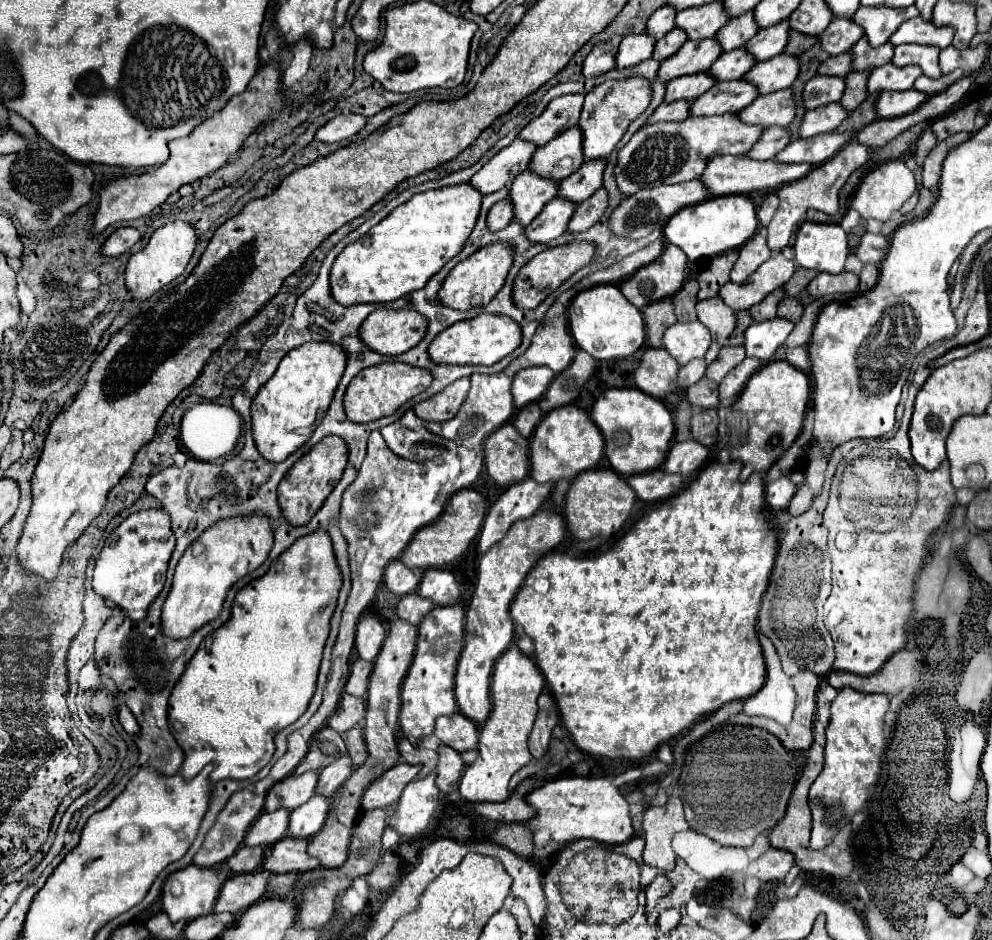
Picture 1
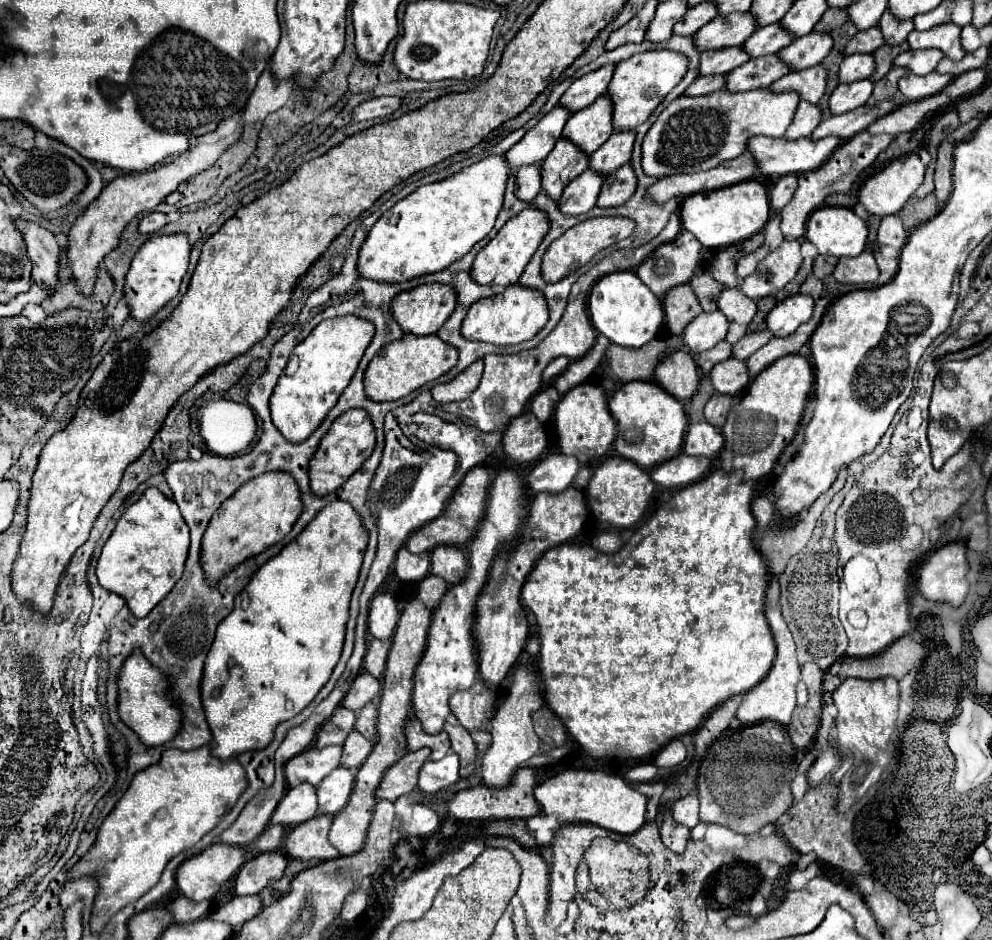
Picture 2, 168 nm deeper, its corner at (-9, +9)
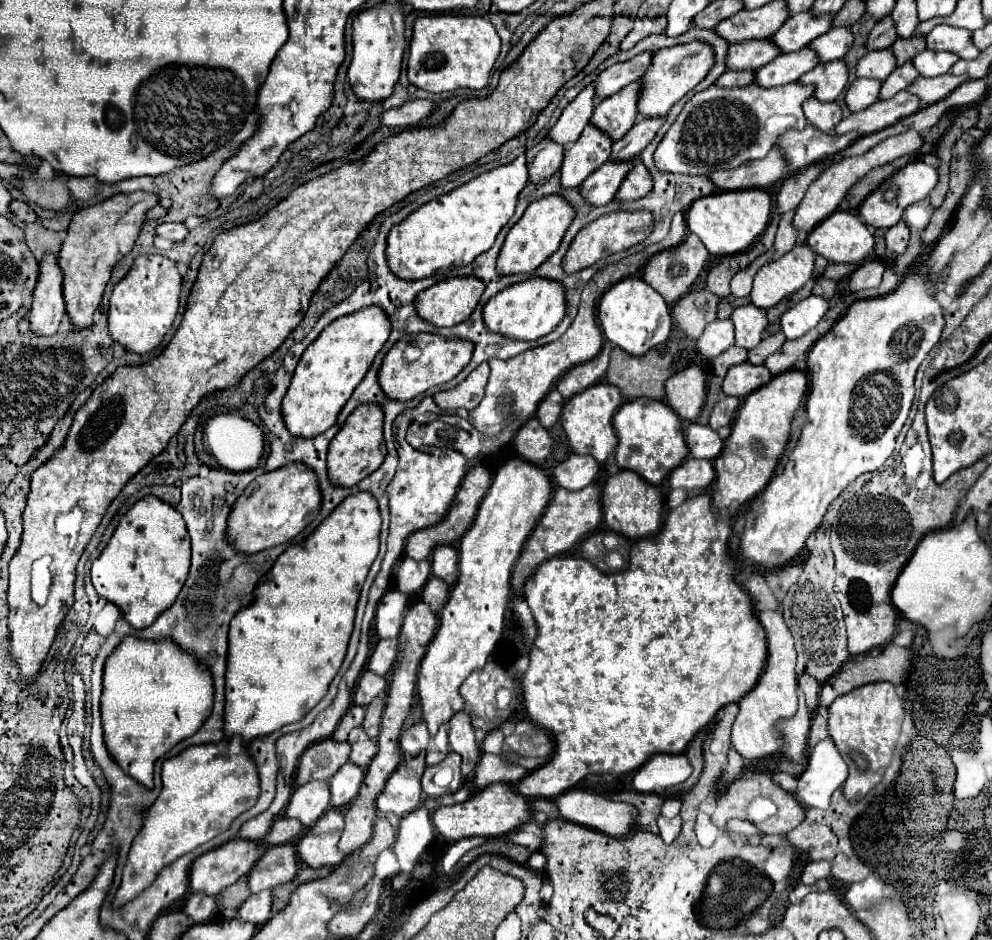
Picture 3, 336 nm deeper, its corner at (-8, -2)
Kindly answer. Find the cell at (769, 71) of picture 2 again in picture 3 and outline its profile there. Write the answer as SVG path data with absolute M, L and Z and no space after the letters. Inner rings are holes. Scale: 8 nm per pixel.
M804 46L798 52L780 54L772 62L768 62L760 70L756 70L754 82L760 86L766 86L766 88L790 84L790 82L796 82L808 70L812 70L818 62L820 62L818 54L810 46Z

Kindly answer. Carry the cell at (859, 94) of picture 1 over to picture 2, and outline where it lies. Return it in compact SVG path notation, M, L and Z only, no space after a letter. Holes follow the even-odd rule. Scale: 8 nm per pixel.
M881 45L875 53L873 53L873 59L875 59L875 71L873 71L873 75L869 77L873 83L875 81L879 81L879 79L883 79L887 73L889 73L889 69L891 69L891 59L895 59L901 51L905 49L905 45L901 45L901 47L889 47L889 45Z

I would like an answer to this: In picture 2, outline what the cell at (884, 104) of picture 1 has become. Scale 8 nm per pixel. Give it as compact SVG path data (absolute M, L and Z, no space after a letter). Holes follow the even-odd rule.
M935 71L923 77L907 73L905 77L899 79L899 91L905 101L919 101L943 91L949 81L951 81L951 75L937 75Z

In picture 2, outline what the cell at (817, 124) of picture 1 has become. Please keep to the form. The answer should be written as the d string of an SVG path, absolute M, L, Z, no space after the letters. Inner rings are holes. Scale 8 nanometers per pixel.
M867 79L857 81L857 83L839 85L829 97L831 115L843 115L847 111L853 111L853 109L865 105L871 91L873 91L873 83Z

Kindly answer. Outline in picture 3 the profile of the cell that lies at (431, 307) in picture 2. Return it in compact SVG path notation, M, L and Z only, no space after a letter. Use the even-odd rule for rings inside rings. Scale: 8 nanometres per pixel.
M454 276L436 282L416 298L418 314L434 326L456 326L470 318L484 292L484 282L472 276Z

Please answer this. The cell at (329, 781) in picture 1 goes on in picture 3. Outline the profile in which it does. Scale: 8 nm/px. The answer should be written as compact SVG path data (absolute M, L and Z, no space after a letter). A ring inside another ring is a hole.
M362 726L354 728L348 736L348 742L352 746L352 752L350 752L350 762L356 762L360 764L362 768L366 768L370 764L370 760L376 756L378 752L378 746L372 738L368 738L368 734L364 732Z

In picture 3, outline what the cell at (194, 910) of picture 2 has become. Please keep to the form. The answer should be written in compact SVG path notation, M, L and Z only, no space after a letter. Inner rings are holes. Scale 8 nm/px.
M196 892L188 898L184 912L194 920L194 922L208 922L212 920L216 912L216 898L208 896L204 892Z

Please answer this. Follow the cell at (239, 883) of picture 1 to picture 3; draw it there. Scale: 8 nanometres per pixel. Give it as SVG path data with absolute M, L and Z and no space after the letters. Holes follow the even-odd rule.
M280 844L272 846L264 852L264 856L254 864L252 872L248 874L248 886L254 892L274 888L280 884L290 882L300 868L300 858L296 854L294 844Z

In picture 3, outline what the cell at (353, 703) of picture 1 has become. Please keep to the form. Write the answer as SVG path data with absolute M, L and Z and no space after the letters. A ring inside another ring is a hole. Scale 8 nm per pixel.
M366 670L364 676L358 682L358 688L356 688L356 694L354 694L354 702L360 704L360 706L366 706L376 696L380 696L384 690L386 690L386 680L382 676Z

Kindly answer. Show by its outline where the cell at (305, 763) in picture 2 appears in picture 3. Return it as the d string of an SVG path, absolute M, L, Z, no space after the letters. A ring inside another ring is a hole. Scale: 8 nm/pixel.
M332 738L312 744L300 758L296 772L296 784L310 780L330 780L338 768L348 760L350 746L348 742L336 742Z

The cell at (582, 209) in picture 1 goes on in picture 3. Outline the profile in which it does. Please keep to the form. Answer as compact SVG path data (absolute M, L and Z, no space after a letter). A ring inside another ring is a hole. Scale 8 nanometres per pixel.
M636 162L634 168L628 172L628 176L624 178L618 194L616 194L616 200L636 200L636 198L642 198L644 194L648 194L654 186L654 180L652 180L652 174L648 172L648 168L642 164L642 162Z

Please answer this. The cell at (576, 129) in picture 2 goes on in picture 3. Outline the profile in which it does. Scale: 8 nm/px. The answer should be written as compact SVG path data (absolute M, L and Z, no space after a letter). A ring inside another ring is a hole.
M636 80L624 86L620 92L604 98L592 116L592 124L608 132L614 140L620 140L638 120L638 98L642 82Z

